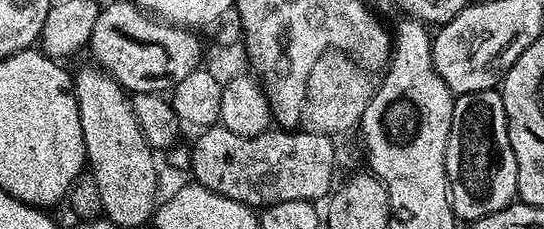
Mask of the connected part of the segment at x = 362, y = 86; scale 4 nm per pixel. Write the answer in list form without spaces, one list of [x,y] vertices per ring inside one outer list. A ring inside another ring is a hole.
[[[325,56],[325,61],[313,66],[308,74],[305,120],[311,131],[331,138],[338,138],[349,128],[357,129],[372,95],[372,83],[358,64],[348,64],[342,56]]]

